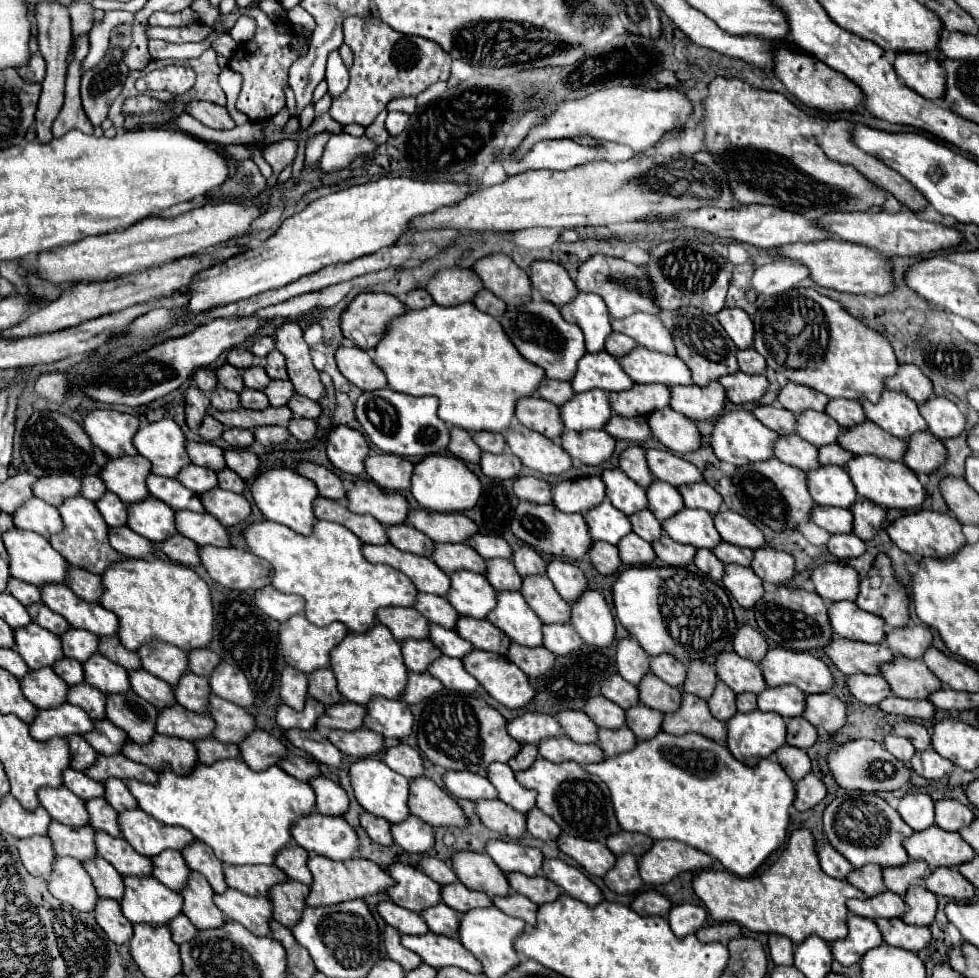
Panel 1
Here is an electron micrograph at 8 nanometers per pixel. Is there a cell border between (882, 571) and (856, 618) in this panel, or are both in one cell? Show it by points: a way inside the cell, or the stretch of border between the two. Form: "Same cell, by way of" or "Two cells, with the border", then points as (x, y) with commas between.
Two cells, with the border (854, 601), (860, 609), (882, 617), (888, 629)

